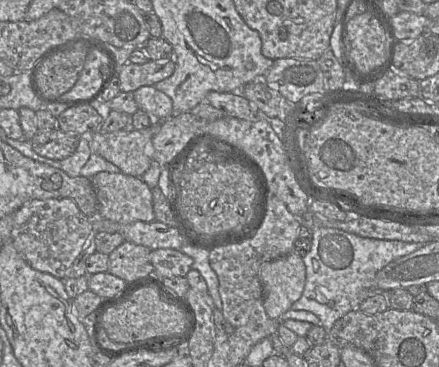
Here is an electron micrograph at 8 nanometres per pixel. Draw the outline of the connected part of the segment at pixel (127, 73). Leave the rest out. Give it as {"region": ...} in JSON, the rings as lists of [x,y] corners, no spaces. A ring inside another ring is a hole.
{"region":[[[148,60],[144,64],[126,63],[118,66],[117,77],[121,92],[134,92],[142,86],[154,86],[157,82],[170,77],[175,70],[172,60]]]}

